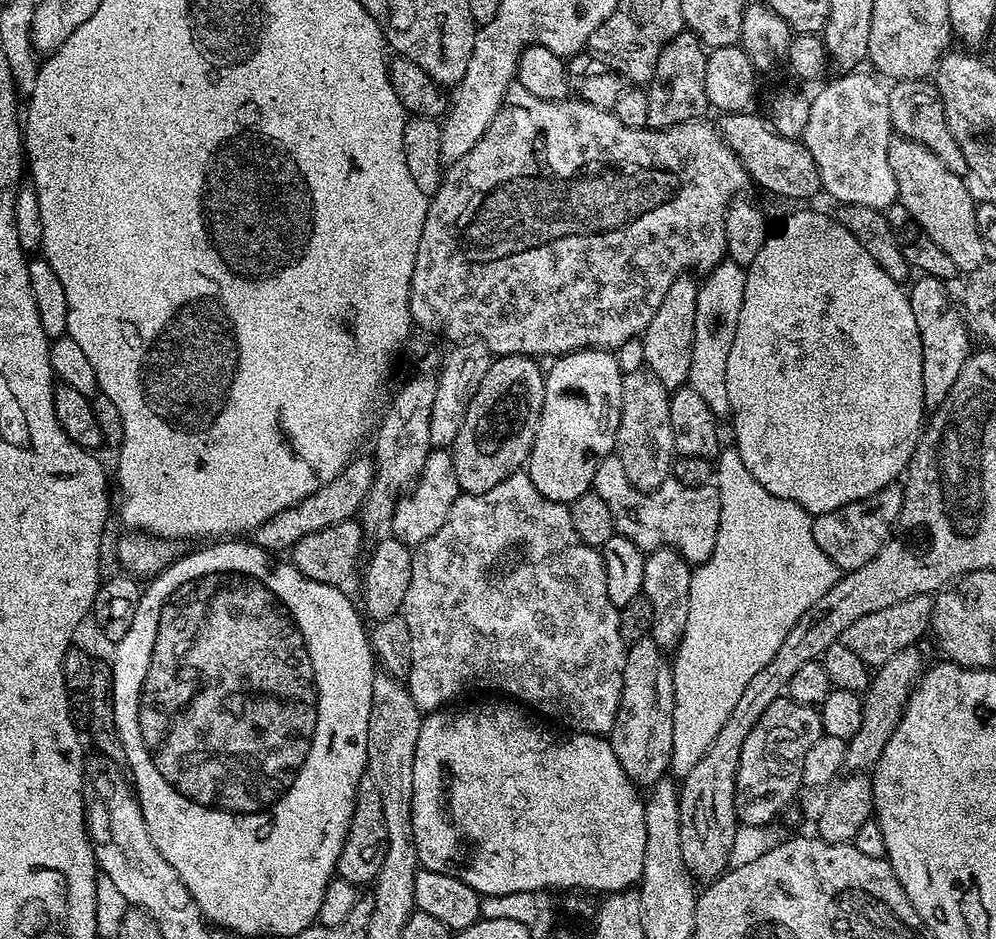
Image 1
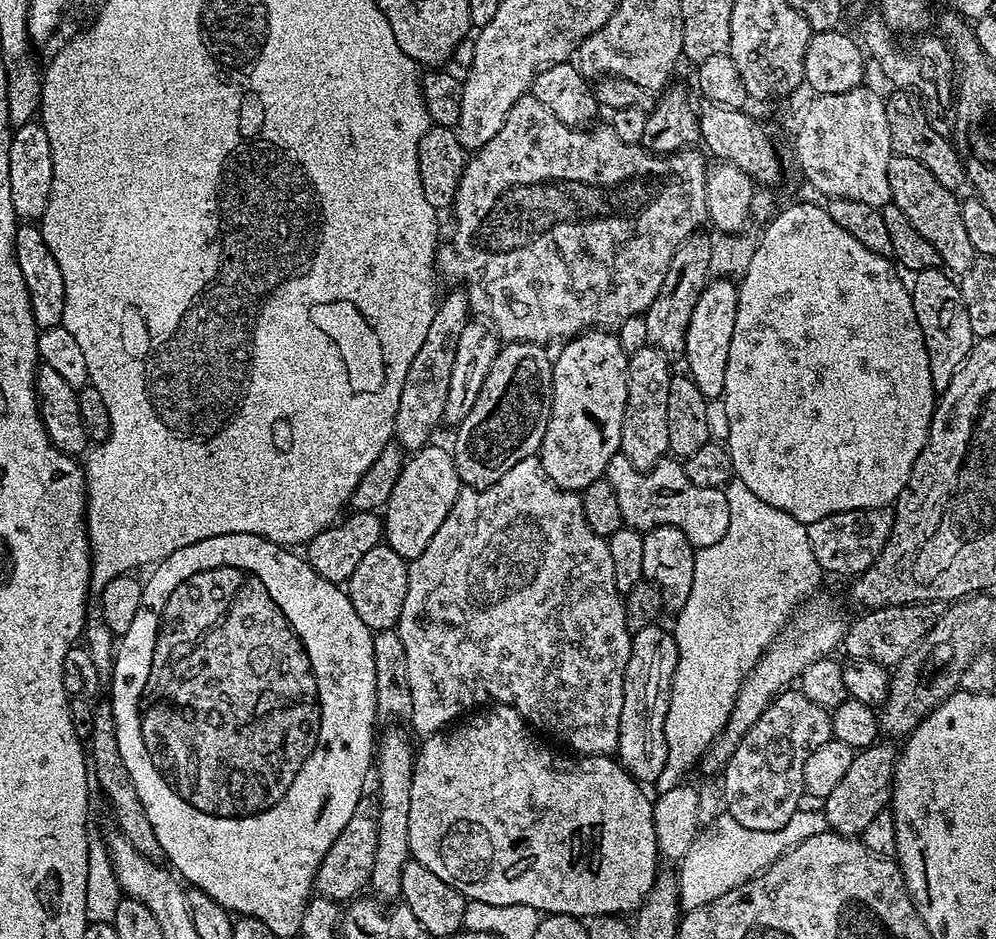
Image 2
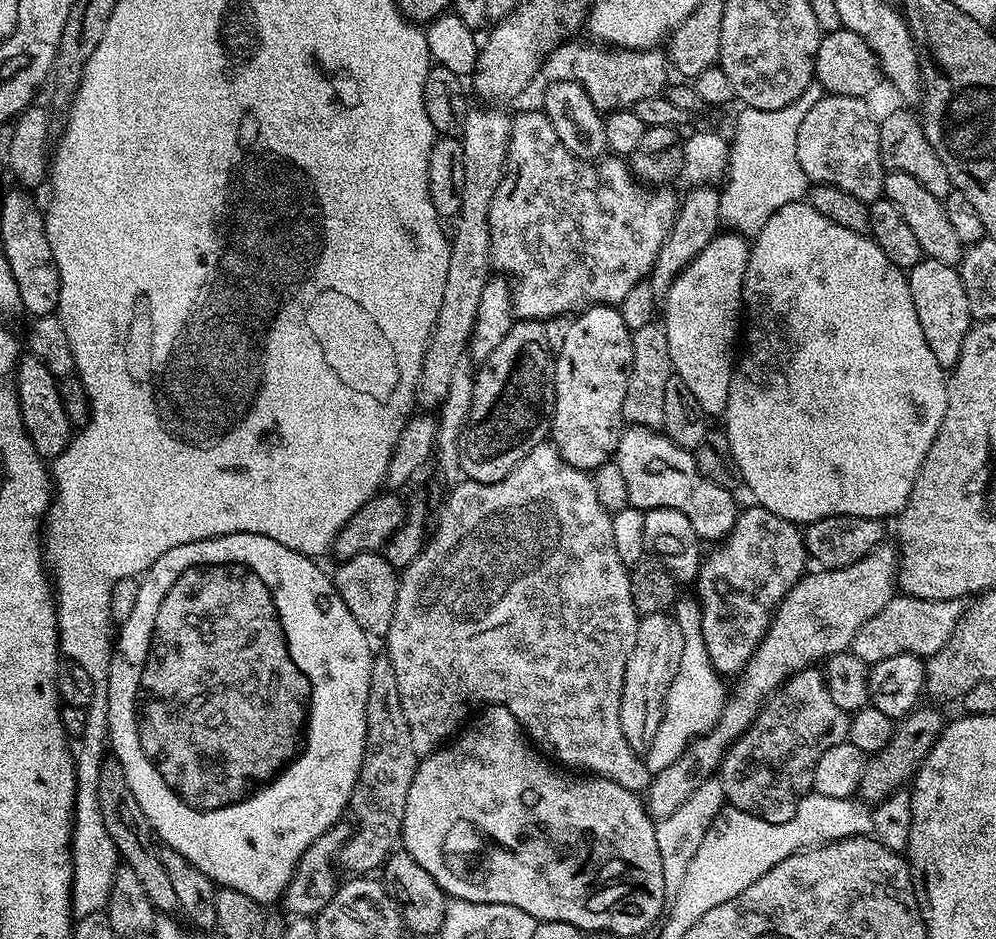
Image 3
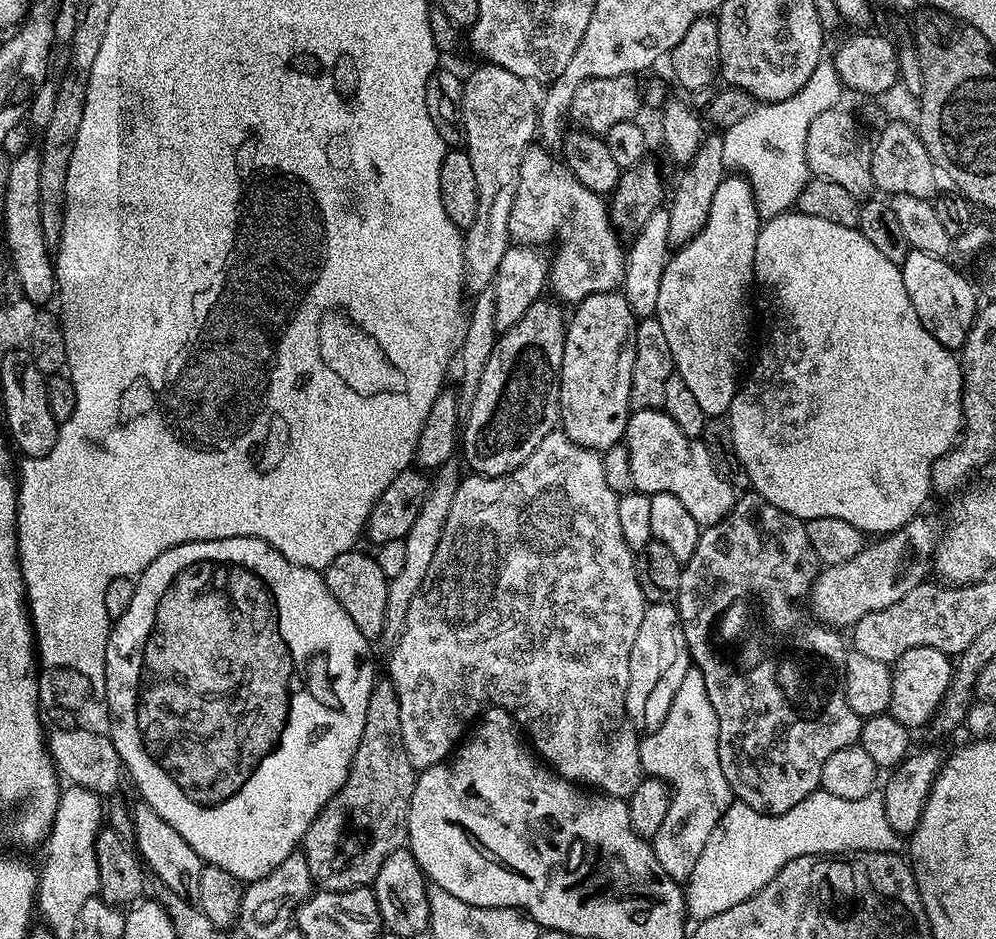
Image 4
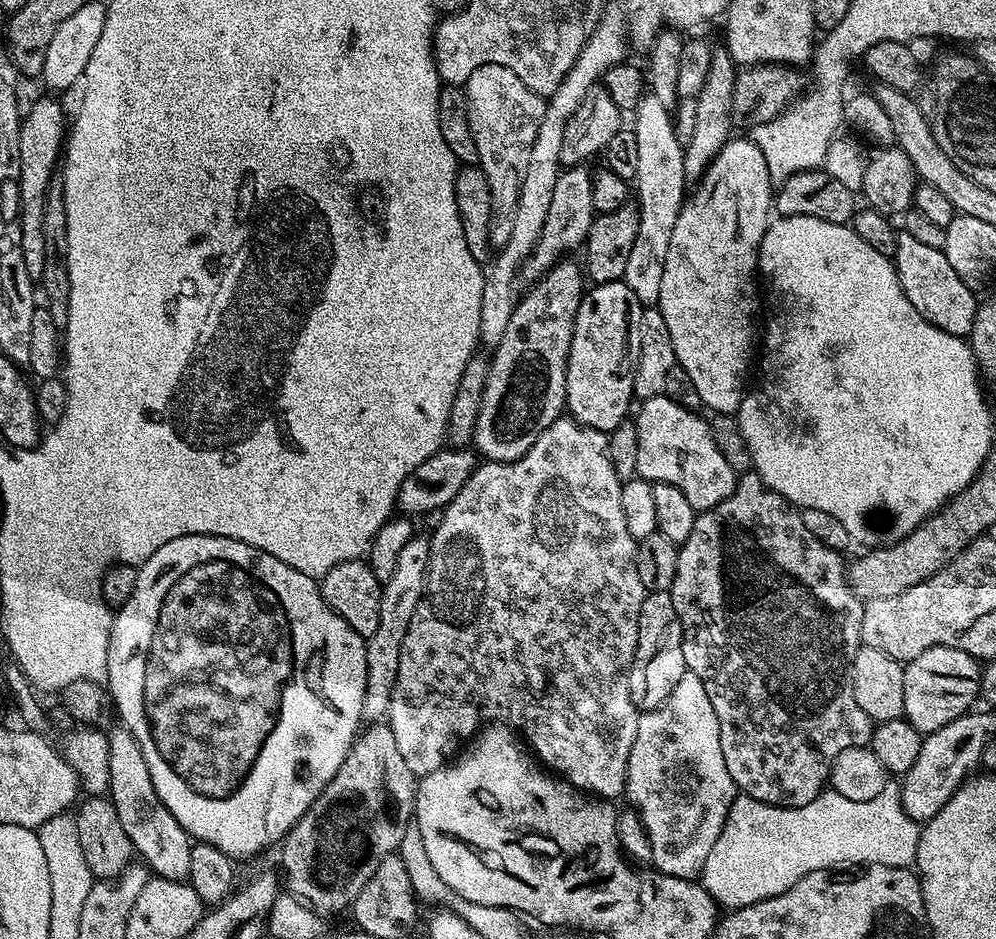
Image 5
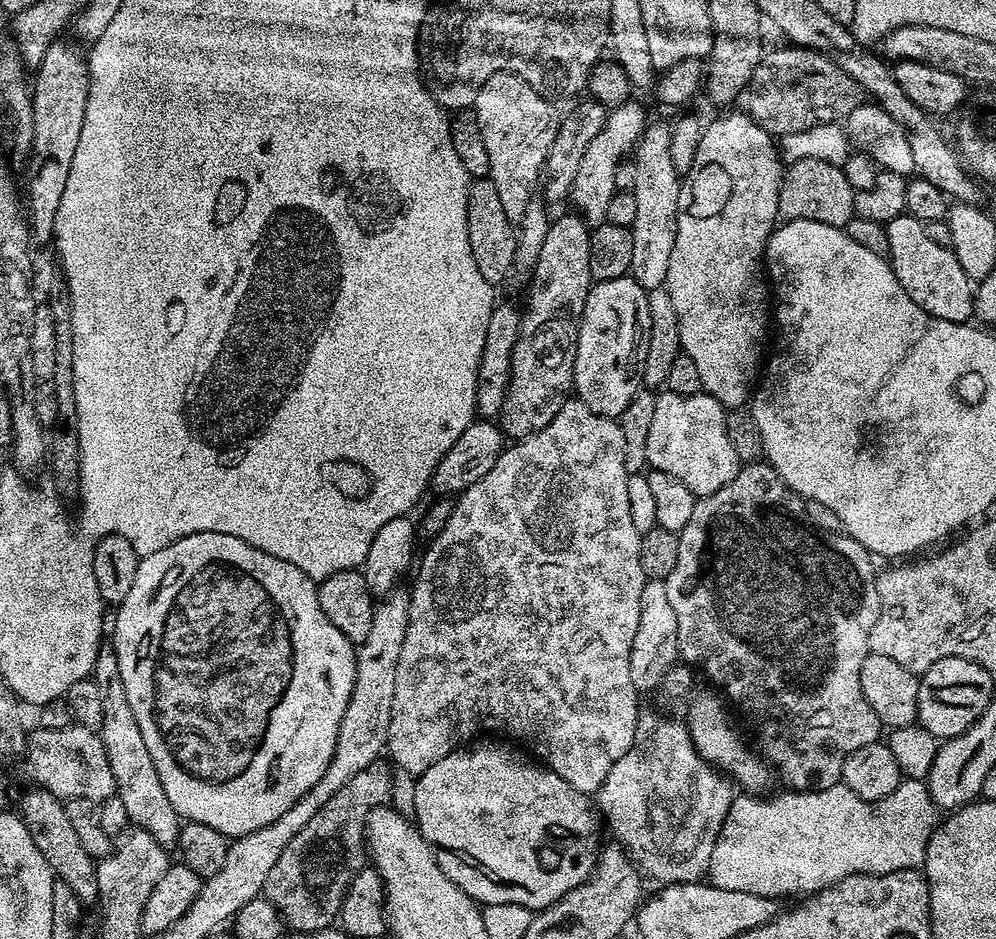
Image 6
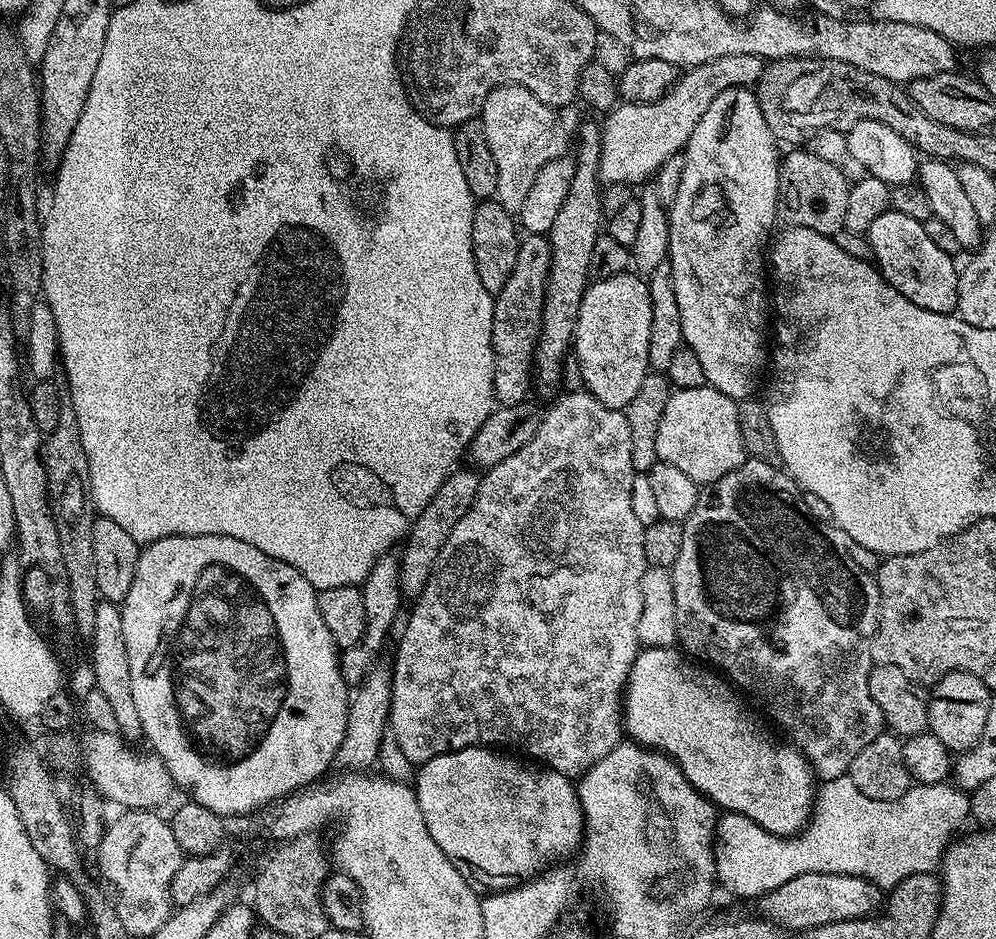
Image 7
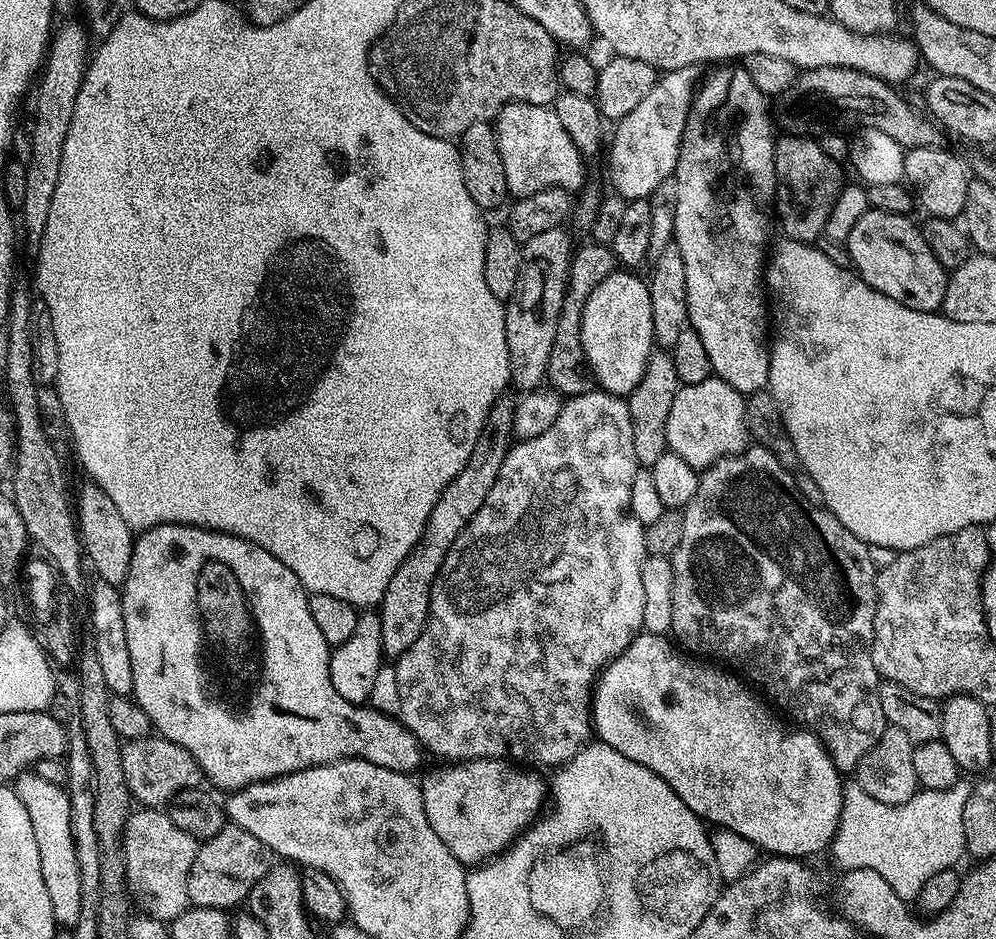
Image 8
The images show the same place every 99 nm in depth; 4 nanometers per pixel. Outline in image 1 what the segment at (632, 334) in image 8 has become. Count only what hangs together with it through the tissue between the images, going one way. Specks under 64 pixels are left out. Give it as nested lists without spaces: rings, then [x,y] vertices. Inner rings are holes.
[[[583,348],[551,361],[544,378],[544,397],[534,446],[526,471],[534,490],[559,504],[573,504],[594,482],[594,470],[616,450],[624,373],[611,351]]]

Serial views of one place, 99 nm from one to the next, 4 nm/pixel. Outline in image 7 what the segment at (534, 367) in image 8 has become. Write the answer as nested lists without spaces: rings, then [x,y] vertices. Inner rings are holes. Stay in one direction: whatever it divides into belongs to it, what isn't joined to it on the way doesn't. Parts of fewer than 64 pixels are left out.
[[[525,235],[520,241],[514,270],[510,270],[510,278],[506,278],[506,286],[502,286],[502,290],[495,293],[492,301],[492,349],[496,355],[494,358],[494,394],[497,405],[518,406],[529,399],[530,389],[534,384],[534,357],[536,355],[536,343],[540,337],[540,323],[542,322],[544,295],[546,294],[551,257],[552,251],[548,245],[547,235]]]

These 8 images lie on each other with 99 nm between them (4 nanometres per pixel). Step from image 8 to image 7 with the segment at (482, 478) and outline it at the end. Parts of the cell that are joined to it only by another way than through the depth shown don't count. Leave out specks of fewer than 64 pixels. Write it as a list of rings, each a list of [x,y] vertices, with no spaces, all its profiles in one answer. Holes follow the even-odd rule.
[[[464,466],[452,471],[442,482],[442,486],[438,486],[438,494],[434,494],[434,498],[426,502],[426,510],[418,514],[418,518],[412,523],[411,530],[404,537],[402,547],[398,552],[398,559],[400,561],[400,590],[405,597],[415,598],[420,595],[420,591],[424,589],[434,570],[442,546],[446,546],[446,538],[450,538],[454,526],[458,526],[458,518],[462,518],[462,514],[470,510],[478,494],[481,478],[479,471],[471,471],[467,472]]]

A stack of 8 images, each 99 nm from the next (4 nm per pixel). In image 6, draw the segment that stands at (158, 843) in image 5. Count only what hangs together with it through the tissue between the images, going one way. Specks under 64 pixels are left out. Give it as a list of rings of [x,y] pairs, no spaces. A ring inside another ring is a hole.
[[[101,643],[90,679],[98,686],[102,698],[102,726],[98,735],[106,750],[106,762],[110,762],[114,774],[115,799],[120,799],[129,825],[146,830],[164,849],[171,849],[171,844],[173,847],[180,839],[182,821],[174,806],[170,806],[170,798],[166,798],[166,790],[162,790],[162,778],[158,778],[158,770],[154,770],[154,758],[150,758],[150,750],[146,750],[138,718],[134,718],[130,698],[126,698],[126,682],[122,682],[122,670],[118,670],[118,654],[111,643]]]

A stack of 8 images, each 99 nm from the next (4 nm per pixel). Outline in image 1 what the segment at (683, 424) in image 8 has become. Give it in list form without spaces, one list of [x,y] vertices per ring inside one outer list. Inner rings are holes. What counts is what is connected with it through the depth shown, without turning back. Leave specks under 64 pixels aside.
[[[613,454],[602,461],[598,470],[594,470],[591,491],[596,492],[598,498],[602,498],[602,502],[608,504],[616,527],[615,535],[630,538],[630,542],[634,542],[634,546],[638,546],[641,552],[647,554],[659,548],[670,548],[693,566],[704,564],[710,558],[720,525],[720,494],[715,487],[691,488],[669,478],[652,492],[637,492],[635,486],[628,483],[626,474],[622,470],[622,462]]]

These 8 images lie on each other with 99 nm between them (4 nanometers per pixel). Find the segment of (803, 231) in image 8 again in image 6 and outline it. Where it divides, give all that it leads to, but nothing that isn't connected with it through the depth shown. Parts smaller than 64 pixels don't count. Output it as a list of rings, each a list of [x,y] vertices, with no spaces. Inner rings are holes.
[[[802,158],[791,161],[784,168],[784,176],[780,179],[778,210],[784,220],[826,222],[826,226],[847,229],[848,223],[856,215],[856,193],[841,165],[822,162],[822,158]]]

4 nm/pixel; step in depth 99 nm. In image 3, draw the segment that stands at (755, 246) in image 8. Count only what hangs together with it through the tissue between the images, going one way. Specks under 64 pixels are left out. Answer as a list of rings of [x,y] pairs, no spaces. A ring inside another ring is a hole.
[[[731,230],[717,234],[710,246],[706,246],[706,250],[702,250],[702,254],[694,257],[690,266],[686,266],[686,270],[682,270],[678,278],[674,278],[668,293],[662,297],[662,327],[666,334],[666,346],[670,350],[673,373],[682,378],[682,382],[686,382],[694,398],[698,398],[698,406],[702,406],[705,416],[709,418],[723,417],[728,405],[734,357],[737,355],[736,335],[739,332],[741,335],[742,332],[744,275],[748,265],[749,247],[749,241],[745,237]]]

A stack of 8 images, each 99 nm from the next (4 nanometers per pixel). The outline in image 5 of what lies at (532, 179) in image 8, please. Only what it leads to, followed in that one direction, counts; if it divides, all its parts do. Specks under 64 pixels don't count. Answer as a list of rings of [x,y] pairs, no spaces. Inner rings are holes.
[[[478,66],[470,74],[467,84],[463,85],[464,93],[468,96],[468,117],[470,118],[470,130],[474,134],[474,146],[478,146],[478,167],[486,174],[486,182],[490,182],[490,206],[492,217],[490,218],[490,234],[488,243],[493,249],[499,250],[510,242],[510,230],[514,226],[514,210],[518,210],[518,194],[522,190],[522,178],[526,174],[526,162],[530,162],[530,148],[534,146],[534,140],[538,138],[538,128],[542,126],[545,97],[539,96],[514,70],[506,66]]]

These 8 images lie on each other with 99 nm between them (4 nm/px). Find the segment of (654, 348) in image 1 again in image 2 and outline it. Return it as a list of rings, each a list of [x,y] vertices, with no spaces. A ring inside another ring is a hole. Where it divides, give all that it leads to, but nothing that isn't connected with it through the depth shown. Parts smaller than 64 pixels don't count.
[[[703,231],[695,232],[678,246],[678,250],[674,250],[670,266],[666,270],[666,278],[662,278],[662,290],[658,290],[658,298],[654,298],[648,311],[643,313],[648,344],[659,348],[669,358],[679,357],[683,353],[690,314],[710,279],[710,250],[713,237],[704,235]]]

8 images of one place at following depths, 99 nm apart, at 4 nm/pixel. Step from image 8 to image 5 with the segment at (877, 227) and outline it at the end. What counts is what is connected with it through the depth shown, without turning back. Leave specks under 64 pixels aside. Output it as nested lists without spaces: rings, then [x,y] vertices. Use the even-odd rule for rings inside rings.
[[[901,231],[896,238],[894,263],[904,296],[910,298],[910,306],[914,306],[914,310],[918,310],[926,322],[938,326],[938,330],[946,330],[946,334],[971,337],[978,307],[977,293],[950,266],[943,250],[925,246],[918,242],[918,238]]]

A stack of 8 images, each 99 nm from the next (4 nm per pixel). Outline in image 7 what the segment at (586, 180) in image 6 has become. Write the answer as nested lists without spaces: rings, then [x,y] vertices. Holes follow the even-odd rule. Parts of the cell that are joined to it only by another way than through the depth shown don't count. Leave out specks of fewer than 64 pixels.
[[[726,54],[717,60],[711,60],[705,64],[694,64],[687,69],[688,72],[679,77],[672,88],[662,98],[645,104],[629,104],[627,102],[617,103],[611,112],[607,113],[602,120],[601,142],[600,142],[600,179],[604,182],[613,180],[631,181],[631,176],[637,176],[644,180],[655,177],[656,169],[666,162],[666,158],[677,155],[687,144],[690,134],[694,134],[694,126],[702,114],[706,114],[706,106],[722,90],[727,88],[752,88],[759,82],[764,72],[765,61],[754,54]]]

